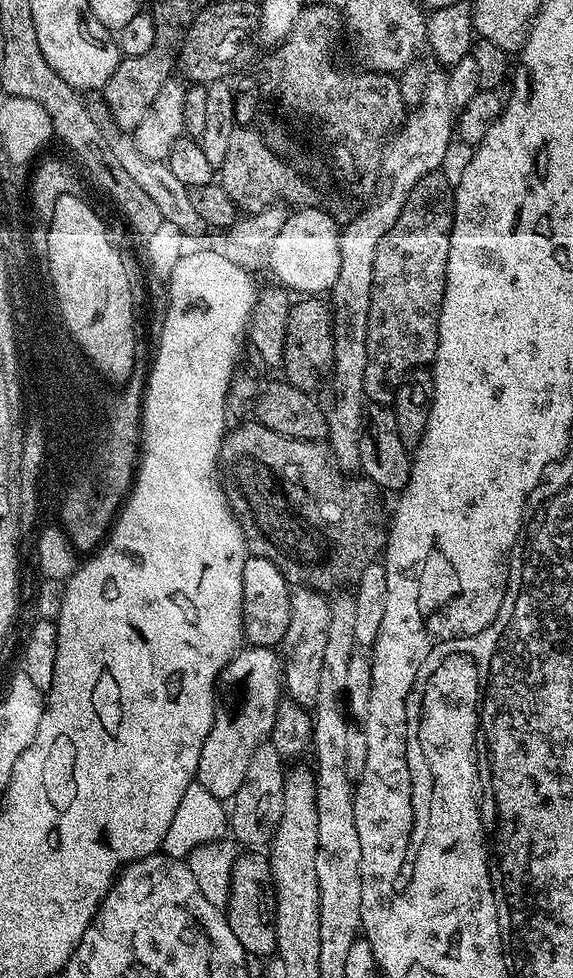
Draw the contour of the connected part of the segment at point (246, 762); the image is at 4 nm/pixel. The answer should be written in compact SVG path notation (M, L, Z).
M241 647L224 667L222 676L232 684L240 684L240 709L229 716L217 715L211 730L206 732L195 783L206 786L214 798L228 802L238 786L242 786L242 778L246 778L246 766L250 766L254 750L271 737L274 714L278 712L278 702L282 698L284 666L281 653L276 648Z

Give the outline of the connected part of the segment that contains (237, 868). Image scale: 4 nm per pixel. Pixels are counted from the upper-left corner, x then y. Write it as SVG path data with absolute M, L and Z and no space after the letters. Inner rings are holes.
M248 850L237 855L230 878L230 894L226 915L234 938L242 942L249 957L272 956L276 950L276 887L267 855L260 850Z

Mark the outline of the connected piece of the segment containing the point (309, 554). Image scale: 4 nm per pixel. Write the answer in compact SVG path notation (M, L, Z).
M240 422L236 429L229 431L225 435L222 446L220 447L220 462L218 471L221 481L224 485L224 493L228 499L230 510L236 515L240 522L240 533L244 536L244 542L248 546L249 553L254 556L261 556L270 562L274 562L274 566L278 566L284 571L284 577L290 582L306 582L307 587L313 588L316 592L325 594L335 594L341 590L347 589L349 586L355 585L360 579L362 570L366 570L368 564L373 563L383 553L386 545L388 545L388 524L380 519L385 519L386 508L384 512L384 500L381 489L376 487L373 480L368 479L363 474L345 474L341 469L337 468L335 463L330 459L330 452L323 443L314 440L295 440L294 438L286 438L282 434L278 434L274 430L270 430L266 426L255 422Z

